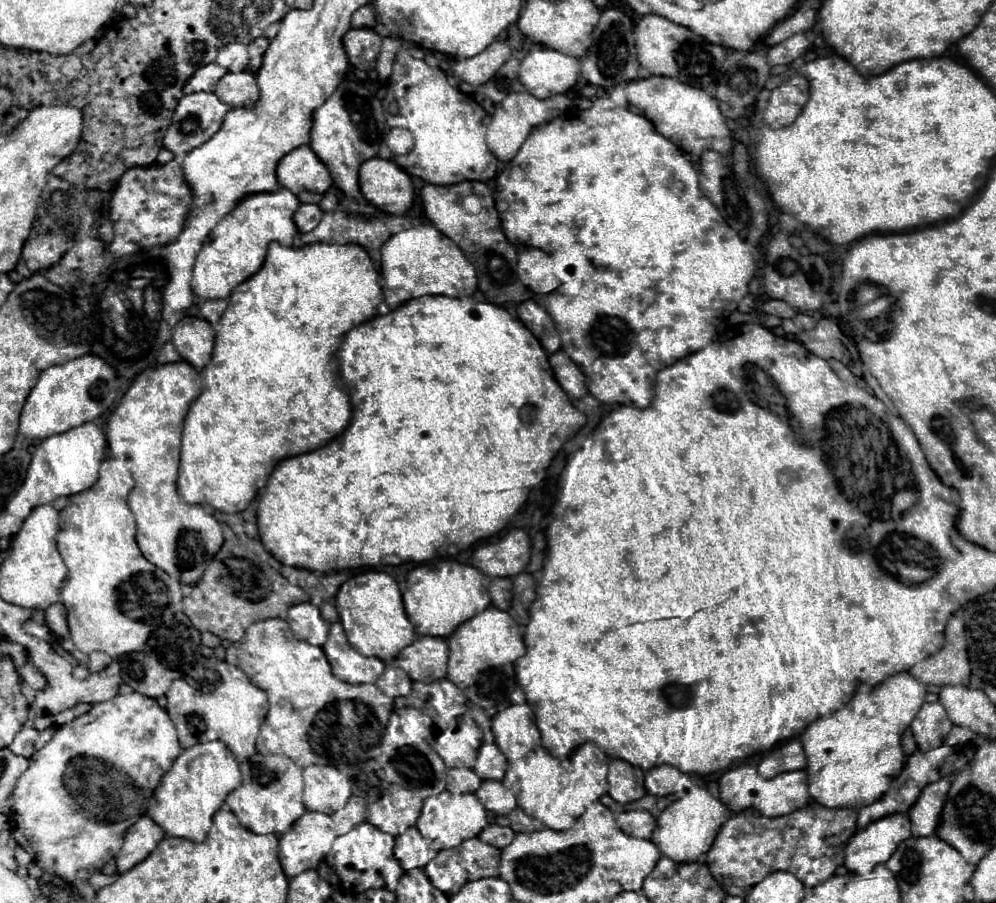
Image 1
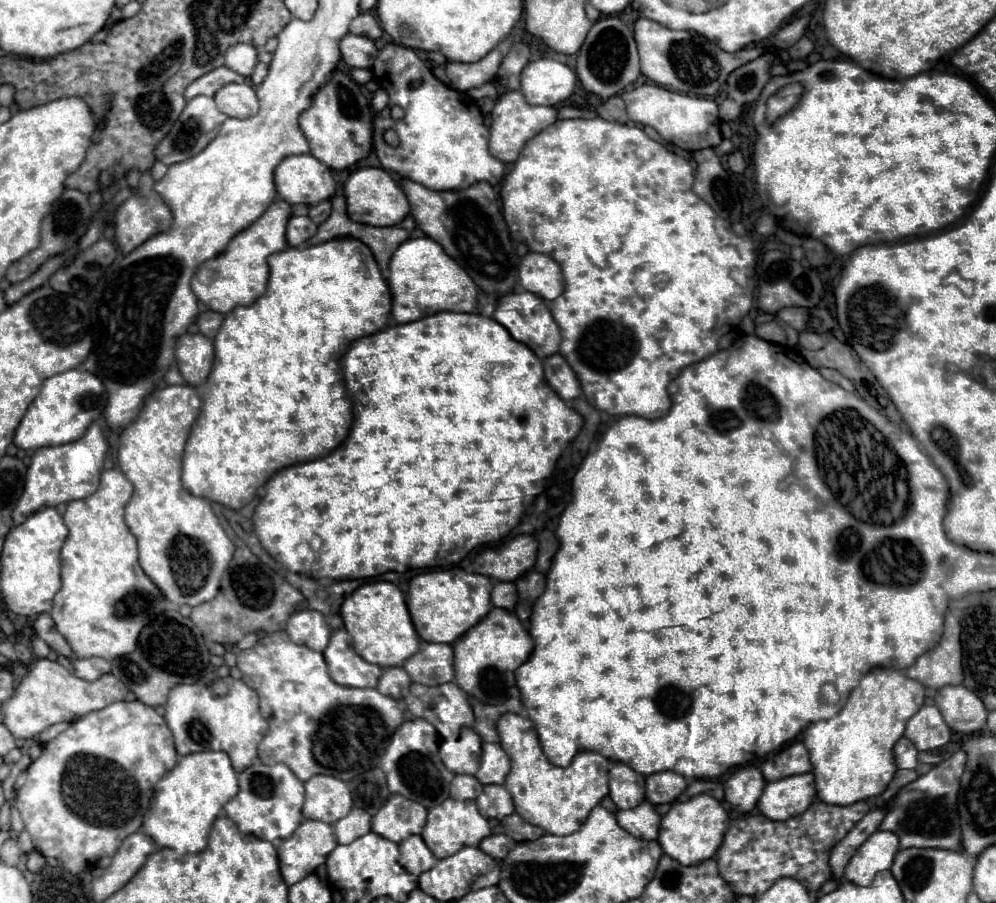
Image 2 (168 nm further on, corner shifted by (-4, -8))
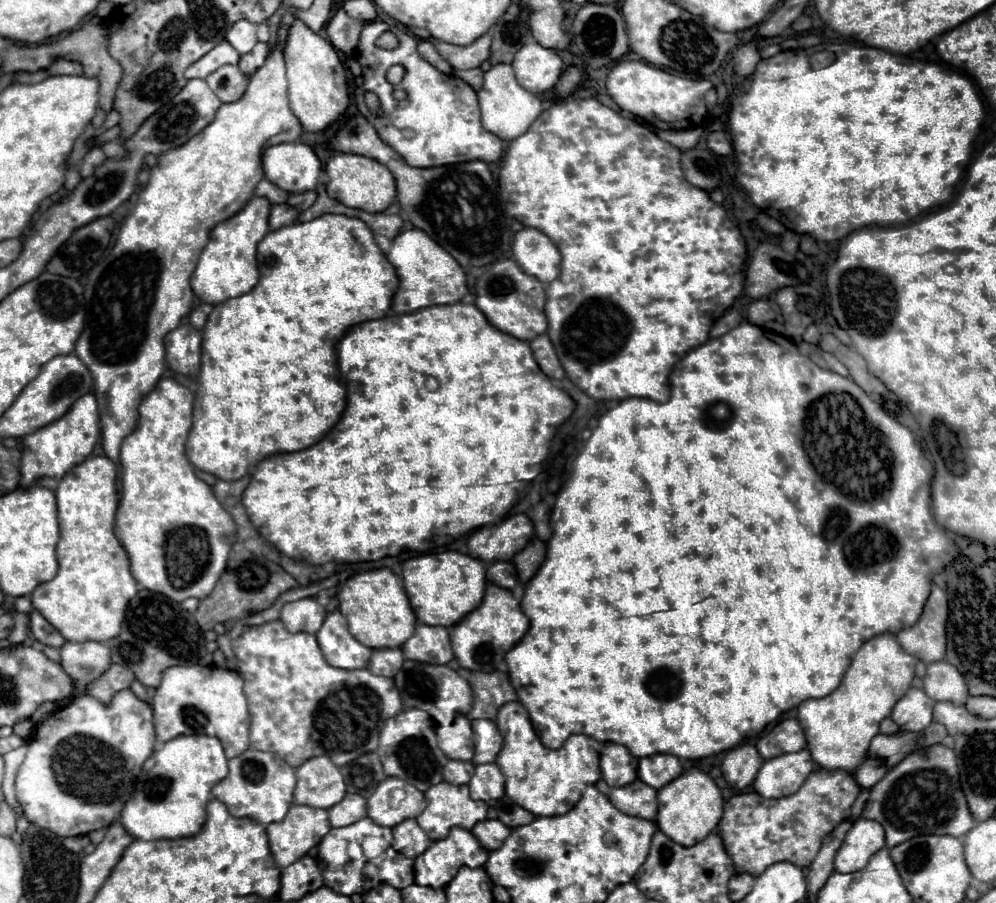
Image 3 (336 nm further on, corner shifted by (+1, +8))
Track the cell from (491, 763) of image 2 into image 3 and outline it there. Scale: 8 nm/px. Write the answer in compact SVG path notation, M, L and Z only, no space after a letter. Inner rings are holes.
M486 718L472 720L472 730L474 730L474 746L476 746L476 754L472 762L474 764L494 762L502 748L502 736L496 724Z

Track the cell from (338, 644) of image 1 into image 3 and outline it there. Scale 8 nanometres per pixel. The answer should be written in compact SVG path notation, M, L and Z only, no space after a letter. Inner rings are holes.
M334 610L326 616L316 638L318 638L324 658L334 668L346 668L346 670L366 668L370 662L370 656L374 652L372 648L360 644L348 632L346 618L338 610Z

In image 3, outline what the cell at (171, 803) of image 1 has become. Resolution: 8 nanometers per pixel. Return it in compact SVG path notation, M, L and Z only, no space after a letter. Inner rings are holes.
M176 736L170 742L160 744L144 762L134 792L124 804L118 822L138 840L194 836L206 820L206 804L212 798L210 790L224 780L224 776L228 776L228 760L218 738Z

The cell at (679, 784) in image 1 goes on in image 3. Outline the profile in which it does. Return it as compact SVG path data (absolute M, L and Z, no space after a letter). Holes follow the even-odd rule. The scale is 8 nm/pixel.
M654 754L642 758L638 764L638 778L656 790L672 782L676 776L680 776L680 772L682 772L680 760L672 754Z

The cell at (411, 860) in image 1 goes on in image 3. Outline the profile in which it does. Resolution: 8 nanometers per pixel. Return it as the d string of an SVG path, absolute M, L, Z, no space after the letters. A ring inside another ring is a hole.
M404 820L398 826L394 826L392 830L394 830L392 848L398 850L398 852L402 852L408 858L416 858L416 856L424 854L428 850L428 846L432 844L430 838L418 826L416 820Z

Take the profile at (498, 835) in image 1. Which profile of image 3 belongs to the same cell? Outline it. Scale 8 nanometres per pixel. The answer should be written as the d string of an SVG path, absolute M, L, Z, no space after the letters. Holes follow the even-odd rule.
M482 820L472 828L472 834L480 840L480 844L488 850L496 850L504 844L510 834L510 828L504 826L500 820Z

